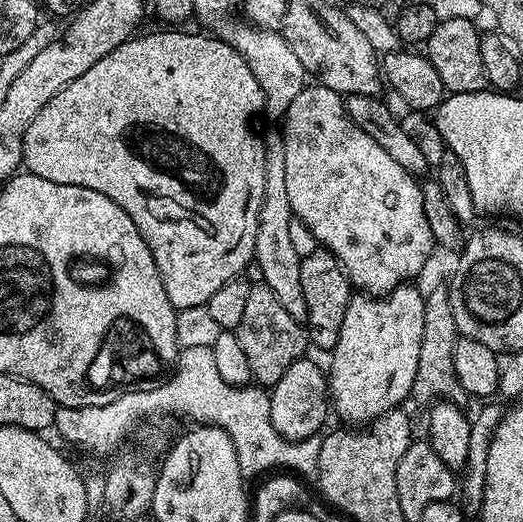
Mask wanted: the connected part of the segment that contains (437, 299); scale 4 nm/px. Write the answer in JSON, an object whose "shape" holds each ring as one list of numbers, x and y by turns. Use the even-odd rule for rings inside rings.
{"shape":[[449,290,425,292,424,333,420,341,420,357,416,361,416,381,412,392,413,402,433,404,435,401,449,401,459,405,467,402,466,390,456,377,456,365,452,365,454,350,460,338,456,317,452,317]]}

